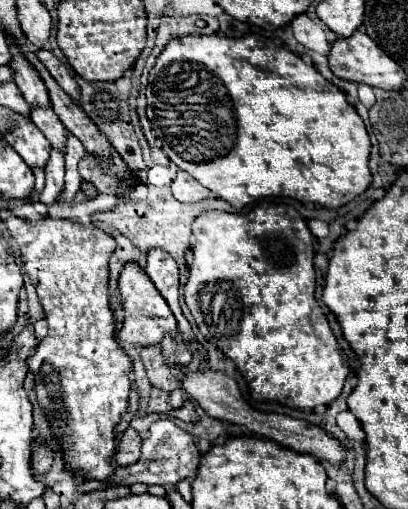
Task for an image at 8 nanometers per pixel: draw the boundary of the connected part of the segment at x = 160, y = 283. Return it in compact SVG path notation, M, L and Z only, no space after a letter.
M154 249L148 253L146 273L148 273L150 281L154 283L154 287L162 293L162 297L170 305L170 309L178 321L178 329L183 334L184 339L197 342L197 340L192 340L196 337L192 332L190 323L182 315L180 303L178 303L178 267L176 267L176 261L166 251Z

